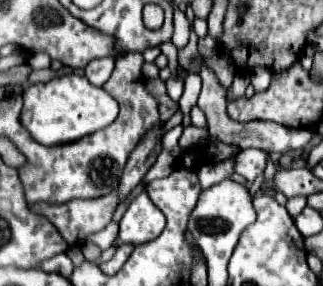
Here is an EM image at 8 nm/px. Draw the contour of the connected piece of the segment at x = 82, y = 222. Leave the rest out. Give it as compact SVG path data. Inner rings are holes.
M112 192L96 200L72 200L60 206L38 204L34 210L46 216L70 246L78 246L88 234L102 230L112 220L116 198L118 196Z

